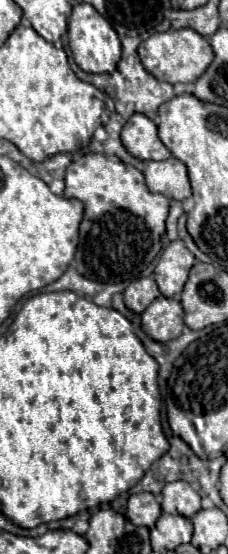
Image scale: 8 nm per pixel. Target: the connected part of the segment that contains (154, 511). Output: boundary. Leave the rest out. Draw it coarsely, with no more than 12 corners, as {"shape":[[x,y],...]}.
{"shape":[[150,492],[128,498],[126,518],[154,528],[160,504]]}

